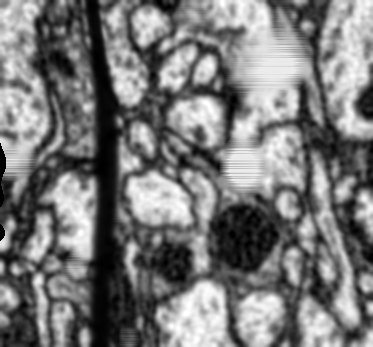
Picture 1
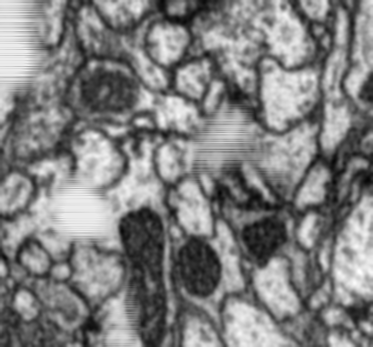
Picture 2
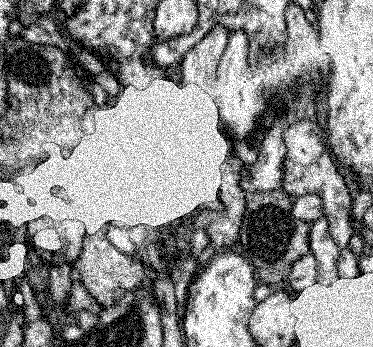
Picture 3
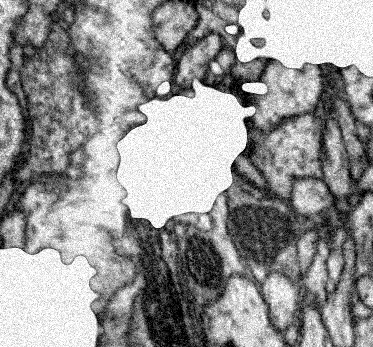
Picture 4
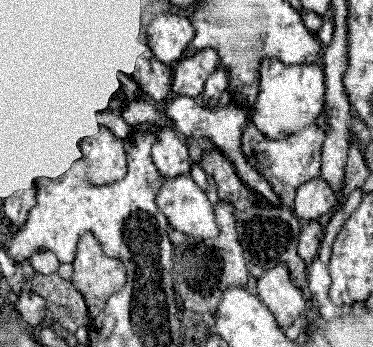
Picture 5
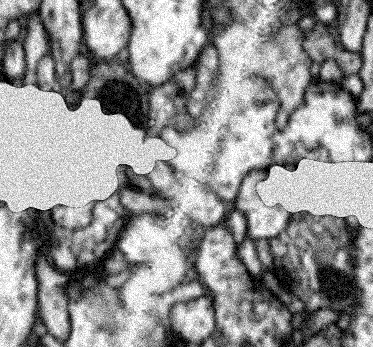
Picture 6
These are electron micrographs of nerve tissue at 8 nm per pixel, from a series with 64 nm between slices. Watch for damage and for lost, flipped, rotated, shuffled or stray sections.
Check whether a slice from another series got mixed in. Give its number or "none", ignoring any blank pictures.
none

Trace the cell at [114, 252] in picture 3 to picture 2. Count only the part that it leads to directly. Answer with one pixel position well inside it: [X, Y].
[98, 276]

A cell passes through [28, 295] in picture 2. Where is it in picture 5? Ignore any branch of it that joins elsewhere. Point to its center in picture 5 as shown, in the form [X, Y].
[33, 309]

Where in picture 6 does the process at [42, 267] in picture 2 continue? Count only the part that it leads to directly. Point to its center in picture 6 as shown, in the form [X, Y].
[330, 72]

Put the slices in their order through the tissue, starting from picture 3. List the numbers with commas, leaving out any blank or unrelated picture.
3, 6, 1, 4, 5, 2

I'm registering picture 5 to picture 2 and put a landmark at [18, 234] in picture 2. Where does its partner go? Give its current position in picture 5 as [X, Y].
[27, 231]

